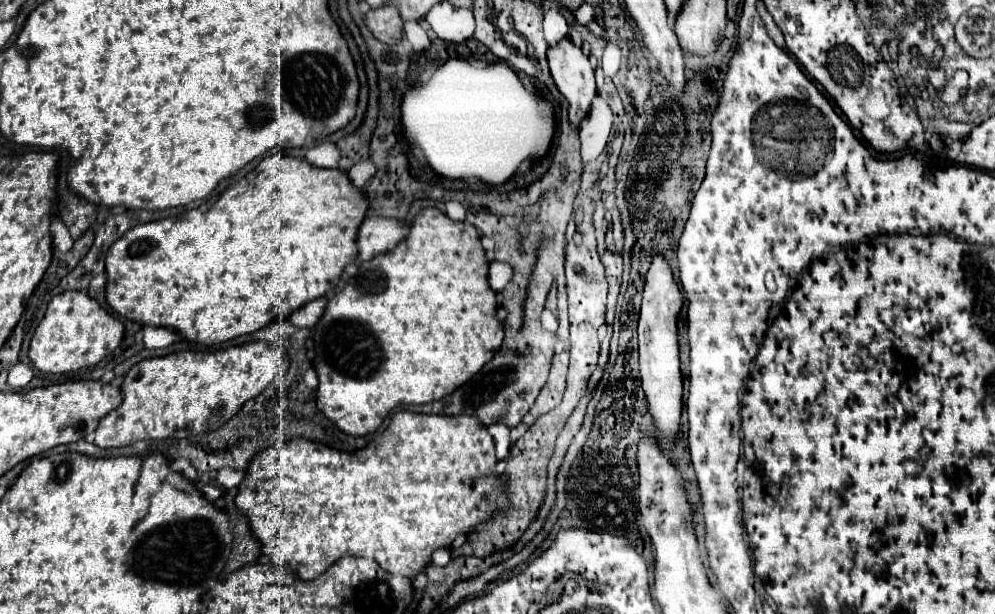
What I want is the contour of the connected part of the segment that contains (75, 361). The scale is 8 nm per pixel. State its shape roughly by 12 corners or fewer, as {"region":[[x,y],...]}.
{"region":[[84,291],[48,303],[28,355],[42,373],[102,361],[124,323]]}

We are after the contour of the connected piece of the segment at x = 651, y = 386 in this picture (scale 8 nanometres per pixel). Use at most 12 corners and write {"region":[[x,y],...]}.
{"region":[[668,261],[646,273],[638,321],[642,389],[656,427],[680,425],[678,315]]}

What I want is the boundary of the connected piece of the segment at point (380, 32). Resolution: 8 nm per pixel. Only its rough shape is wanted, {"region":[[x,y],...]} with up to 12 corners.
{"region":[[392,5],[370,9],[366,25],[378,41],[402,41],[404,21]]}

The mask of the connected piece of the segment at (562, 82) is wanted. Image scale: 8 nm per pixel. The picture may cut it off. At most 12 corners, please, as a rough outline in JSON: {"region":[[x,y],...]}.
{"region":[[570,37],[548,47],[570,121],[580,125],[596,95],[588,55]]}

